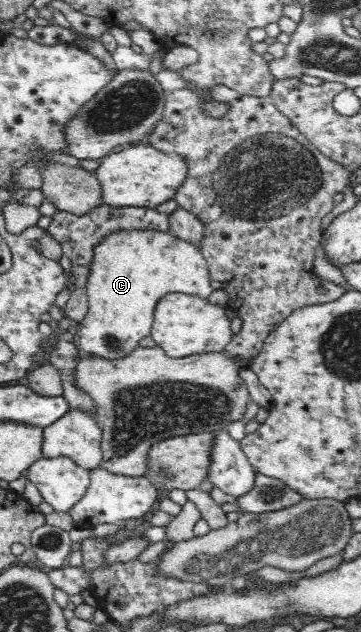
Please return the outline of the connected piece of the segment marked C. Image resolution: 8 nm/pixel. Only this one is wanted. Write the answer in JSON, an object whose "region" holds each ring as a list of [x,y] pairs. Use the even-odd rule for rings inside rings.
{"region":[[[121,230],[112,234],[109,234],[95,249],[93,256],[93,267],[91,267],[91,273],[89,273],[89,281],[87,281],[86,293],[88,296],[88,313],[79,322],[79,331],[76,336],[76,343],[78,348],[85,354],[93,356],[93,358],[103,358],[105,360],[116,360],[127,357],[133,350],[139,349],[140,342],[147,337],[151,337],[151,331],[153,331],[153,320],[155,316],[155,307],[157,303],[167,297],[169,293],[185,293],[189,296],[198,296],[208,300],[211,297],[211,293],[215,291],[211,287],[211,276],[209,276],[209,270],[204,255],[200,252],[197,246],[185,242],[175,237],[170,232],[161,232],[161,230]]]}

